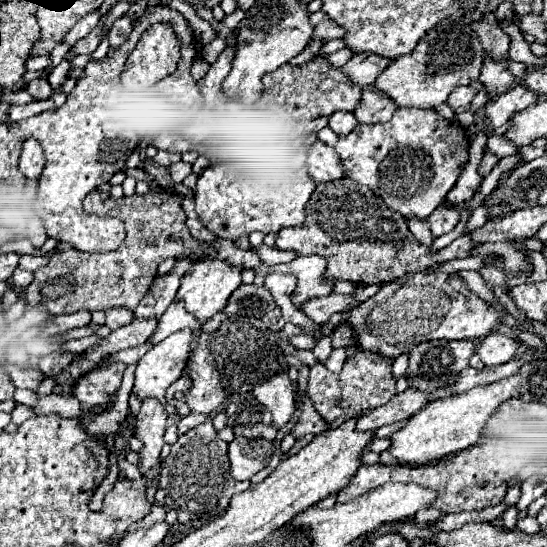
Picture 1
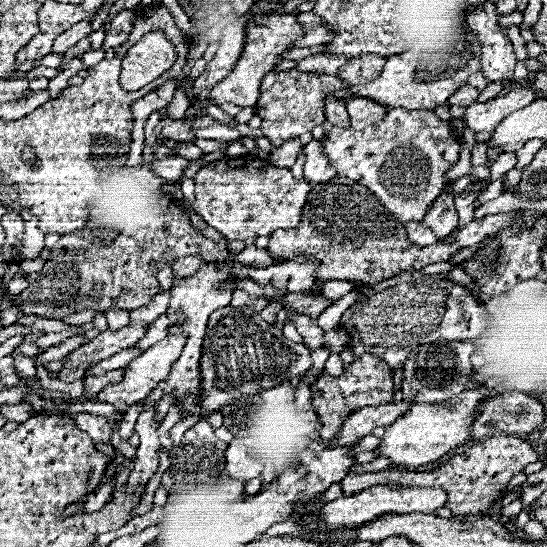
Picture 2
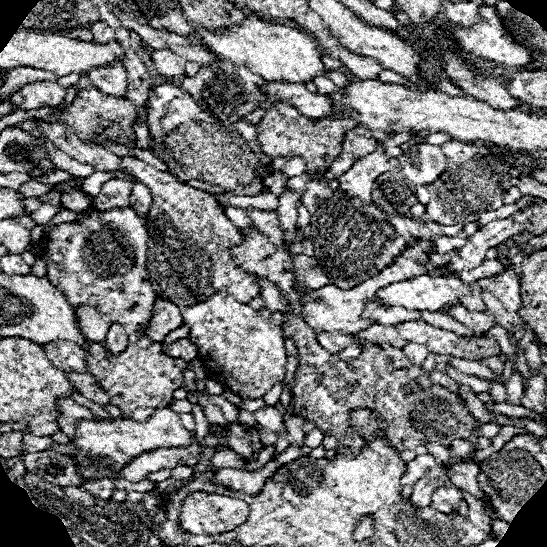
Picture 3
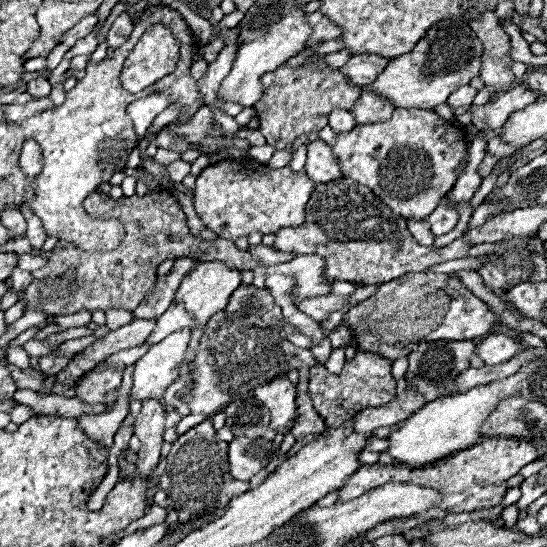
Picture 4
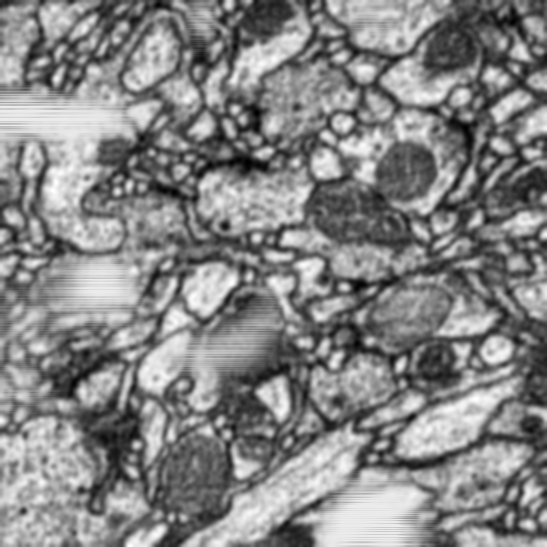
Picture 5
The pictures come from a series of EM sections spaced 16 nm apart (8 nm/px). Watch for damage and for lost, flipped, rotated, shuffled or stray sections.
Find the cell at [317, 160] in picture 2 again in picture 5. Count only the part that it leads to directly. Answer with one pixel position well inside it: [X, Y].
[325, 165]

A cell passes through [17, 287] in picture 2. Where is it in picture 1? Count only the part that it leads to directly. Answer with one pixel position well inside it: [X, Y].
[21, 279]

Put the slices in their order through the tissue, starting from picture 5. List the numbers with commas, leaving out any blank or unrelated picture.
5, 1, 4, 3, 2

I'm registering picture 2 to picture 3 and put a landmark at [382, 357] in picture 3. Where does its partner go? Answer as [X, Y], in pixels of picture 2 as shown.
[138, 291]

